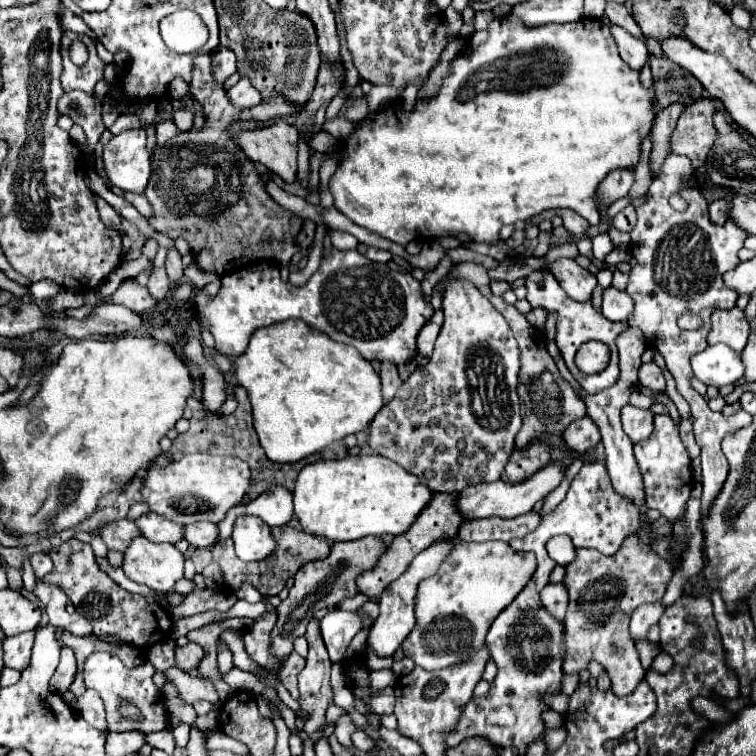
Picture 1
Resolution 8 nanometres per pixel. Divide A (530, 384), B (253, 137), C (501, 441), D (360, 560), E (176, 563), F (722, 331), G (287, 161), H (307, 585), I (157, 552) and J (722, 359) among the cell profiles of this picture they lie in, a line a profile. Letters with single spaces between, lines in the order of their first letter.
A
B G
C
D H
E I
F
J

